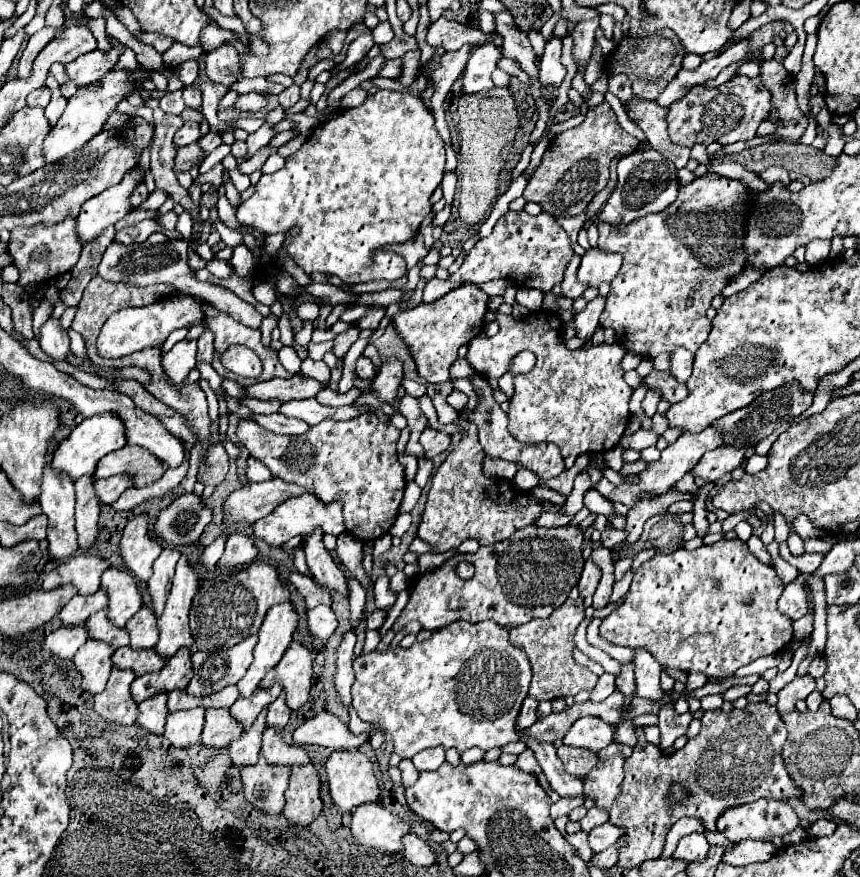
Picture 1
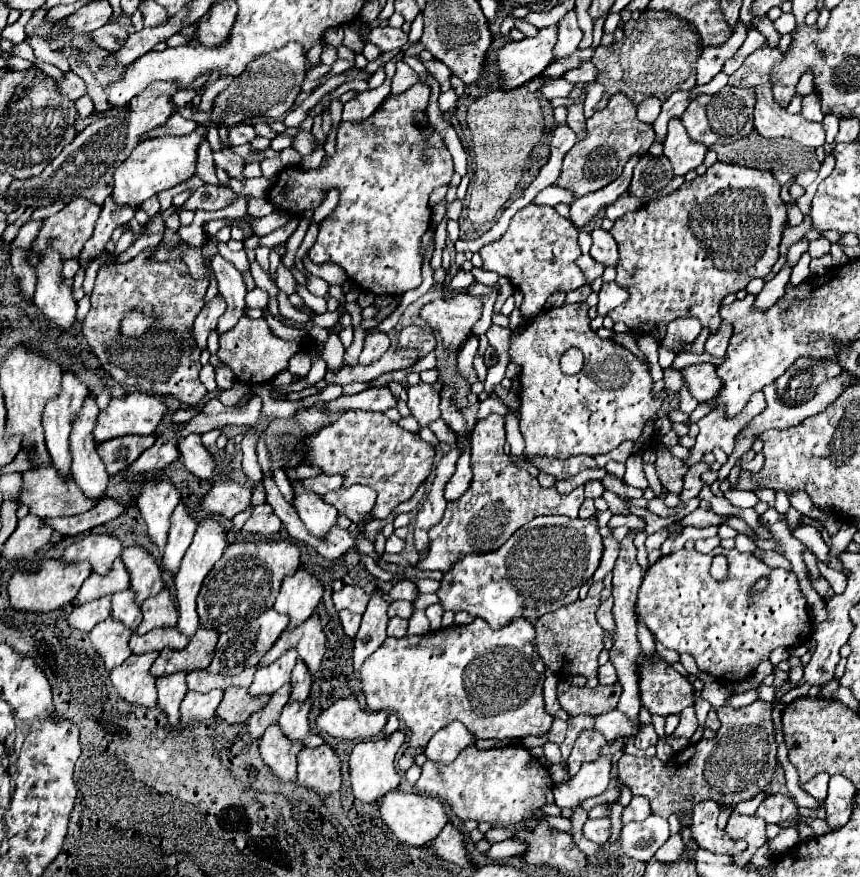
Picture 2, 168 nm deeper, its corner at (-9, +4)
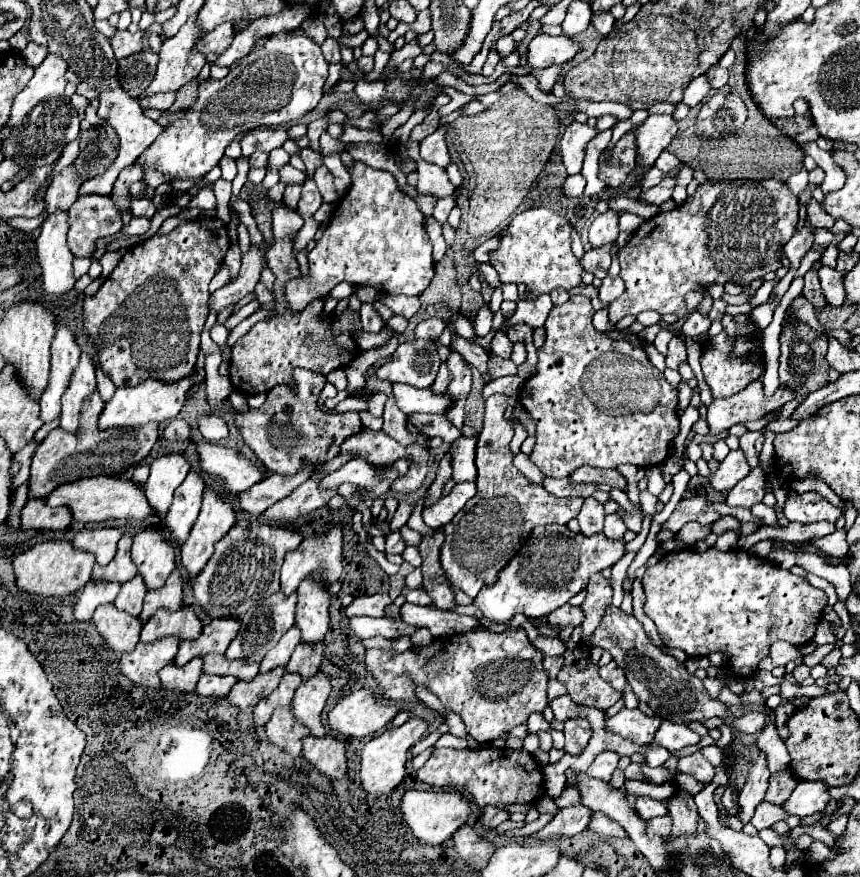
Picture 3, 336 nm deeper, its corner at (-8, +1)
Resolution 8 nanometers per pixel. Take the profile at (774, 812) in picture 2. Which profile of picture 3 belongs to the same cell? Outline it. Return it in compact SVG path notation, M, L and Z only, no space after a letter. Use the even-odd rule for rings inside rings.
M800 780L790 798L782 804L782 808L792 816L812 816L824 810L826 802L830 800L824 782L806 782Z

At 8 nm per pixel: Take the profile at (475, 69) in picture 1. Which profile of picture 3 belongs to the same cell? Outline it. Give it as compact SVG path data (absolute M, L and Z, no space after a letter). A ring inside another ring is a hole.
M538 34L526 50L528 68L548 68L552 64L564 64L580 50L580 46L568 36Z

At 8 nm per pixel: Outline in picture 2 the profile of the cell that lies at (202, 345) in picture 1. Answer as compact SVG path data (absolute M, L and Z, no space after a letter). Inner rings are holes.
M221 255L213 257L211 267L213 267L217 281L219 281L219 293L227 301L227 311L221 315L221 319L217 323L217 331L225 333L243 317L247 291L245 291L245 283L243 283L241 273L229 261L225 261Z

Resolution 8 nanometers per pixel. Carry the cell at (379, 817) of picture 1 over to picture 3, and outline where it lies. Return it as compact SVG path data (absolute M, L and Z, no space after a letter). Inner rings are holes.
M408 790L400 798L400 812L404 816L404 822L410 826L412 834L426 842L428 846L436 846L446 842L468 818L470 806L468 802L456 794L456 792L418 792L418 790Z

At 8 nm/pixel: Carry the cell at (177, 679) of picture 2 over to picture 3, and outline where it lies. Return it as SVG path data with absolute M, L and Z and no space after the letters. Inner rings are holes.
M194 658L186 666L174 666L170 662L158 672L164 690L176 690L176 692L184 692L184 694L188 694L196 688L200 674L202 674L202 658Z

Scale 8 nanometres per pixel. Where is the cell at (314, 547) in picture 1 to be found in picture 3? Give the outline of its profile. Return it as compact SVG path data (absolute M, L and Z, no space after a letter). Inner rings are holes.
M296 368L296 372L292 372L292 384L278 384L268 392L266 402L258 410L248 410L236 416L236 426L246 444L270 472L288 476L300 472L304 464L328 462L340 452L342 440L362 428L358 412L330 416L318 408L318 397L325 383L324 375Z

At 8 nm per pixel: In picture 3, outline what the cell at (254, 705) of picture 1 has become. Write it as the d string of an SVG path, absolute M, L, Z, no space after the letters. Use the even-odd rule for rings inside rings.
M290 628L280 642L264 656L264 660L260 662L260 672L270 672L272 668L286 668L288 660L294 652L294 648L300 644L300 630L298 628Z

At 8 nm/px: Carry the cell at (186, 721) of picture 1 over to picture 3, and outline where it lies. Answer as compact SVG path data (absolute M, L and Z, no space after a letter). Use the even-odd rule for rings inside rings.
M202 674L196 686L196 696L226 696L232 688L232 684L236 684L234 676L206 676Z

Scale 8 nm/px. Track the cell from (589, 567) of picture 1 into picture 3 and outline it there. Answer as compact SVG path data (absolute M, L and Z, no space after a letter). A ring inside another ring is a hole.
M610 514L606 516L604 522L604 536L608 536L608 540L622 540L624 532L626 532L626 524L622 522L622 518L618 518L618 514Z

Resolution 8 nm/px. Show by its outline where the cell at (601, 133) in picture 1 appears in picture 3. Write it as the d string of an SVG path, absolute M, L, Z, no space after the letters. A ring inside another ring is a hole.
M630 130L614 144L610 156L602 152L600 162L598 162L598 178L608 188L620 186L630 174L630 170L634 168L634 156L636 156L636 136Z

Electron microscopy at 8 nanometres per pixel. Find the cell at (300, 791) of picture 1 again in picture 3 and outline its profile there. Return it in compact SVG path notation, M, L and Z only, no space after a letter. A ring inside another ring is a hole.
M332 736L302 740L302 756L330 780L340 780L346 774L346 752L344 744Z

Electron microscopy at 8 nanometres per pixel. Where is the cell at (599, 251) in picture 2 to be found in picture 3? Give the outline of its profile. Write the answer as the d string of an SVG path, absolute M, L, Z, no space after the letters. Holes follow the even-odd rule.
M612 210L600 214L588 230L588 240L594 250L604 244L612 244L616 238L618 238L618 214Z

